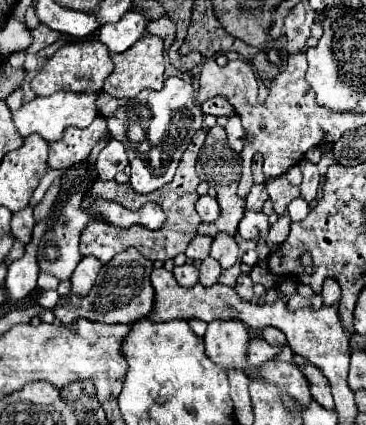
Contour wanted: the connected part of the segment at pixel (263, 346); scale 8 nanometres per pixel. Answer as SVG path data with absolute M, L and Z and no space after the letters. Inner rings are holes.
M251 338L251 352L249 352L251 364L263 366L271 360L277 360L277 354L281 352L281 348L283 346L271 346L271 344L263 342L263 338Z

